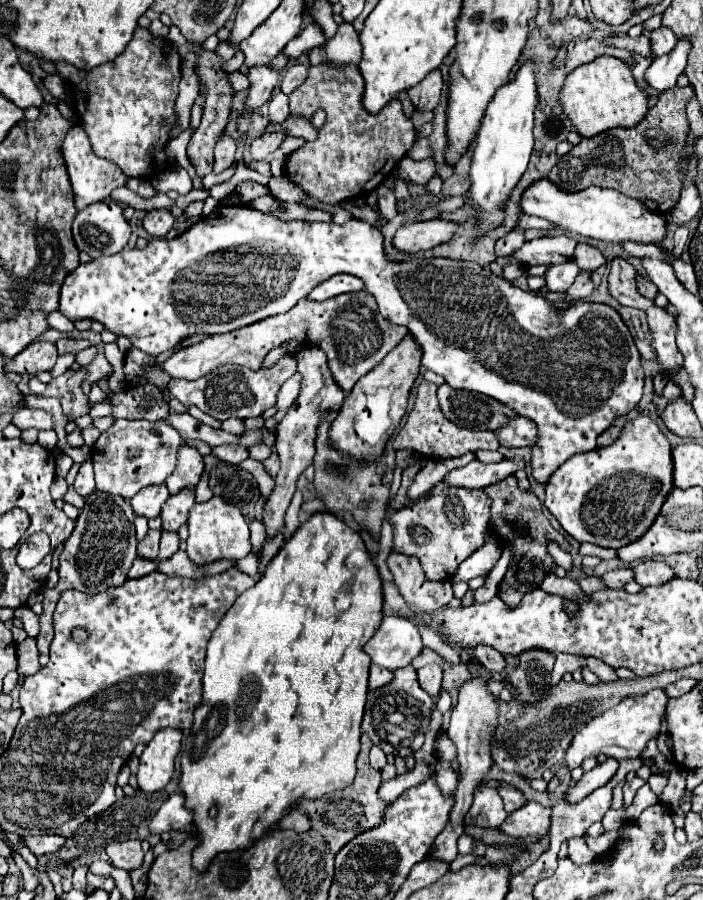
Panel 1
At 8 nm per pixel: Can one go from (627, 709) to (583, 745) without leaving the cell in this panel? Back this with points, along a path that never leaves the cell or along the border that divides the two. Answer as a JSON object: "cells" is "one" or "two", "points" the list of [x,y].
{"cells":"one","points":[[612,732]]}

